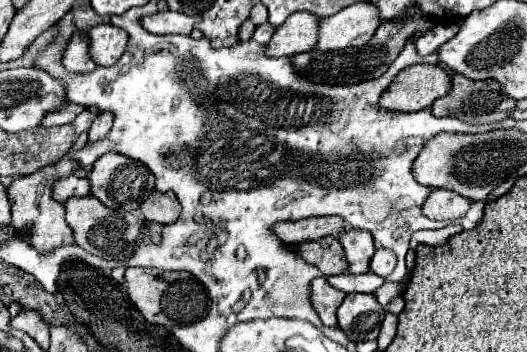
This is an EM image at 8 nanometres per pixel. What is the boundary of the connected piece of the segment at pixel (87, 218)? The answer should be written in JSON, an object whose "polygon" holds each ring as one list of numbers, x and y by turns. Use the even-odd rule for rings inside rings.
{"polygon":[[73,196,71,200,65,202,65,210,67,210,67,224,75,232,75,242,81,248,85,248,89,254,107,260,119,260,119,256,127,258,133,252,135,240,139,236,139,228,143,226,143,220,133,216,133,212,119,212,119,210,105,208,93,196,83,196,83,198]]}

